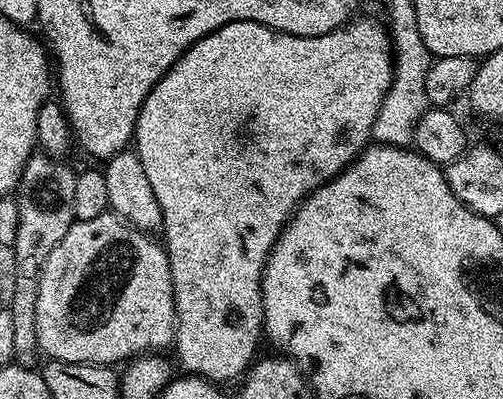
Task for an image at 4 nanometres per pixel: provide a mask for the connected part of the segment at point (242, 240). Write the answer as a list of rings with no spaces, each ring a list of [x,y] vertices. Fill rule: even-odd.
[[[358,16],[356,19],[350,20],[348,25],[341,26],[340,29],[331,31],[327,35],[319,35],[318,37],[296,37],[295,35],[287,35],[275,31],[266,25],[260,25],[254,21],[232,21],[223,27],[219,27],[214,33],[209,33],[205,37],[199,38],[190,49],[172,65],[163,75],[163,79],[159,79],[159,83],[147,95],[147,99],[141,104],[141,110],[137,116],[135,126],[135,152],[139,163],[143,163],[143,175],[147,175],[147,183],[151,183],[151,191],[155,193],[155,199],[161,208],[161,223],[163,226],[163,244],[165,252],[169,254],[169,266],[171,267],[171,283],[173,284],[173,298],[175,299],[175,311],[177,312],[177,336],[175,338],[175,350],[177,349],[177,361],[182,365],[186,374],[203,377],[206,381],[214,383],[222,383],[221,381],[236,382],[252,366],[255,358],[258,356],[257,344],[263,341],[263,324],[264,309],[261,306],[261,272],[265,269],[265,260],[269,258],[269,253],[273,249],[277,236],[281,233],[281,226],[289,222],[293,212],[298,205],[314,193],[321,185],[338,177],[350,163],[358,157],[365,148],[370,144],[371,131],[375,123],[375,117],[379,113],[380,104],[383,103],[383,97],[388,88],[391,87],[393,73],[393,47],[390,42],[390,33],[388,28],[380,21],[372,21],[369,17]]]

